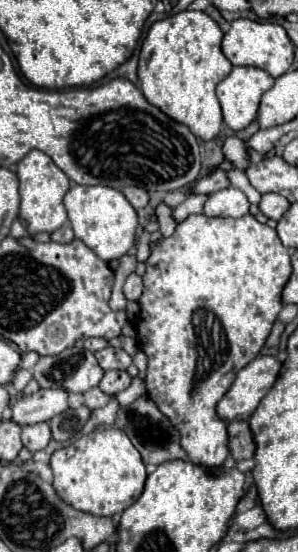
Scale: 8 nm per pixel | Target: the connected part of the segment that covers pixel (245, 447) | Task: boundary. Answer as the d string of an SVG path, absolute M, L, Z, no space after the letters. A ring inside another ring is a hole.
M230 422L228 424L228 448L236 462L254 456L254 440L248 428L248 422Z

